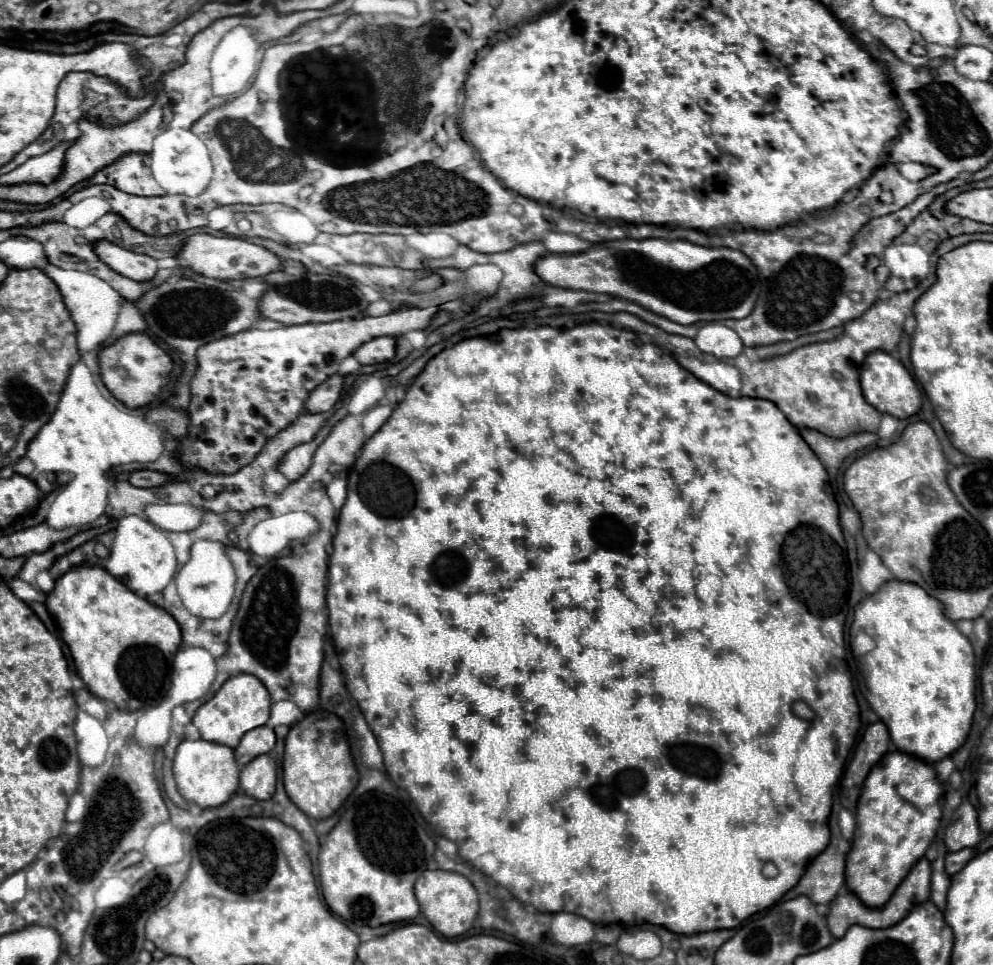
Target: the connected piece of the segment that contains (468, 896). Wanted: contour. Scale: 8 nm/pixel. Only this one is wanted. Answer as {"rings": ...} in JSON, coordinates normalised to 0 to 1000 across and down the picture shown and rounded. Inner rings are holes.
{"rings":[[[426,903],[418,915],[418,930],[424,938],[424,946],[436,959],[436,963],[452,973],[466,969],[480,950],[482,934],[478,919],[472,915],[472,911],[456,903]]]}

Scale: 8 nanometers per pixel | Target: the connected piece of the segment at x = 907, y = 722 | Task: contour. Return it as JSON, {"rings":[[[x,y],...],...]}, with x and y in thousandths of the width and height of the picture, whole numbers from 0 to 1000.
{"rings":[[[895,602],[881,617],[871,619],[863,627],[859,650],[865,650],[865,654],[871,654],[883,666],[883,670],[867,683],[873,726],[883,743],[893,751],[903,776],[934,791],[944,791],[962,780],[972,770],[980,749],[984,698],[978,666],[966,656],[962,646],[950,637],[948,625],[936,619],[925,606]]]}

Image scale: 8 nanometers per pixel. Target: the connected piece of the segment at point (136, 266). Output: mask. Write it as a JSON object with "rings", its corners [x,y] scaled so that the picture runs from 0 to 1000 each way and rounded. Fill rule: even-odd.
{"rings":[[[110,250],[96,252],[96,262],[106,270],[114,281],[134,291],[152,291],[158,285],[158,270],[150,264],[140,264],[130,258],[124,258]]]}

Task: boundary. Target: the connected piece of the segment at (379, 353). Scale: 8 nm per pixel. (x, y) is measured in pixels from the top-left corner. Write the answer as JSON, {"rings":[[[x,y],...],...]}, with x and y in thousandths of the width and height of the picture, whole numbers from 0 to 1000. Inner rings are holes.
{"rings":[[[378,349],[372,355],[364,358],[355,368],[362,372],[364,378],[378,378],[390,376],[400,366],[400,351],[398,349]]]}

